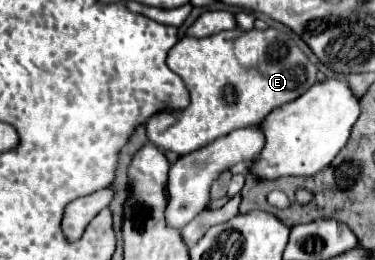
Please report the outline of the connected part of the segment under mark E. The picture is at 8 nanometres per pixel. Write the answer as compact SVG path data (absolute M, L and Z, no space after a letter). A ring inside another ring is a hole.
M230 29L204 39L184 37L170 49L166 63L176 75L182 77L190 93L190 103L186 109L174 109L174 111L162 109L154 113L146 121L146 135L148 141L158 149L172 151L178 155L188 155L190 151L198 151L210 145L210 141L228 135L238 127L258 125L272 109L282 107L284 103L290 103L298 99L302 93L306 93L308 87L316 83L316 71L318 71L316 65L300 51L300 47L284 31L278 29L264 29L264 31Z

